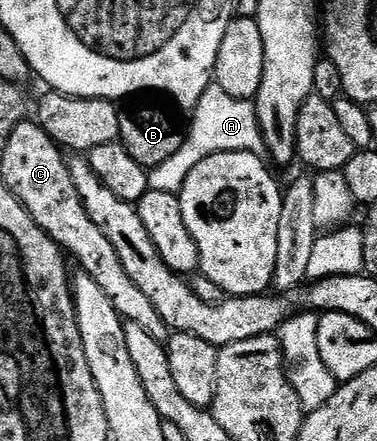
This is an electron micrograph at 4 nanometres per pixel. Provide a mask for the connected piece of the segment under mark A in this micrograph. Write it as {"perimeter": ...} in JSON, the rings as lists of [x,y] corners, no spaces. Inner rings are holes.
{"perimeter":[[[210,85],[198,96],[190,130],[182,149],[170,157],[170,161],[162,161],[162,165],[151,168],[148,173],[148,186],[153,191],[177,194],[184,188],[186,177],[194,173],[194,165],[206,161],[206,157],[217,155],[223,151],[249,151],[255,155],[265,154],[263,133],[260,131],[260,122],[256,116],[255,102],[238,97],[230,97],[226,89]]]}

